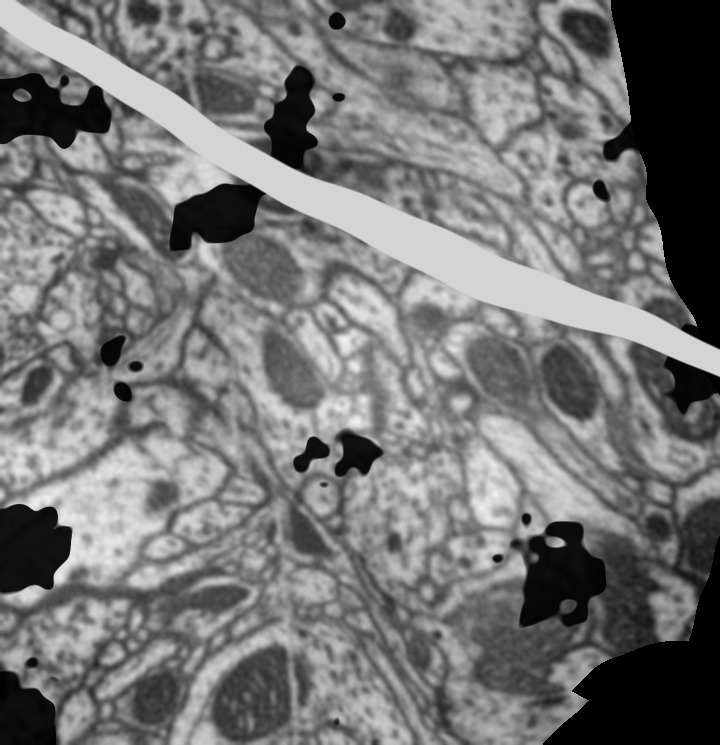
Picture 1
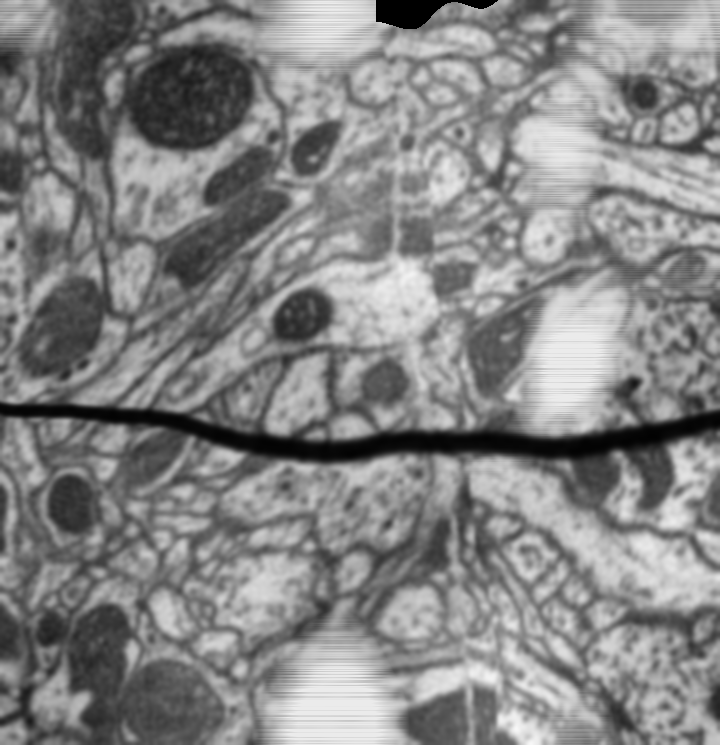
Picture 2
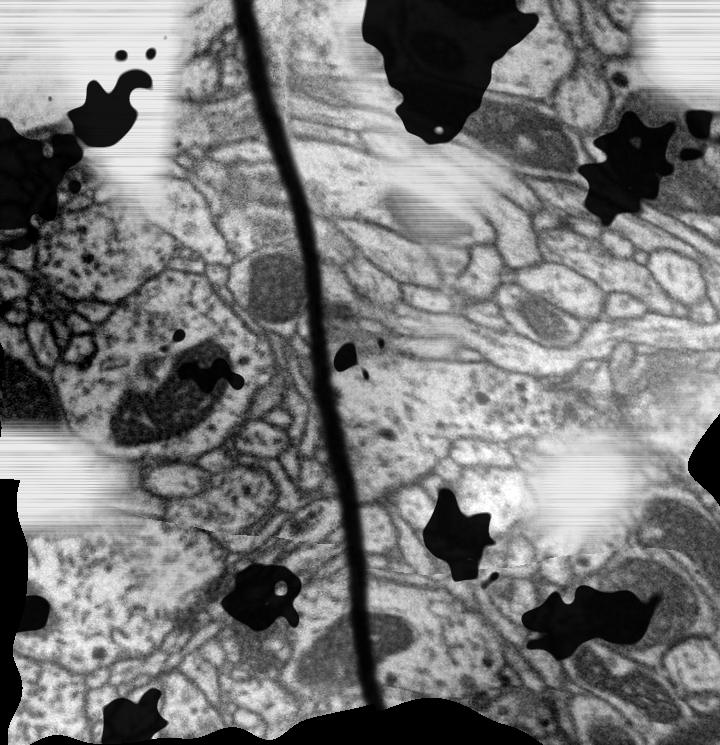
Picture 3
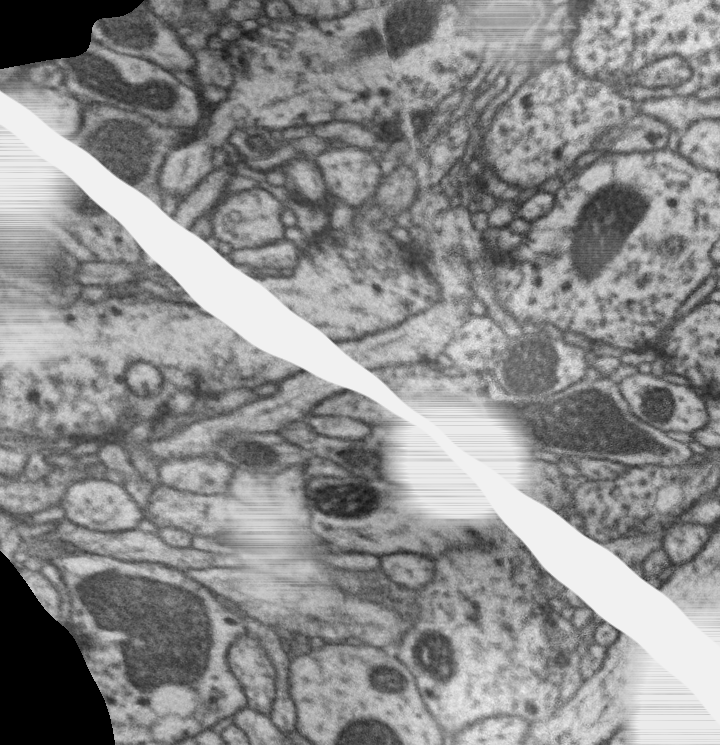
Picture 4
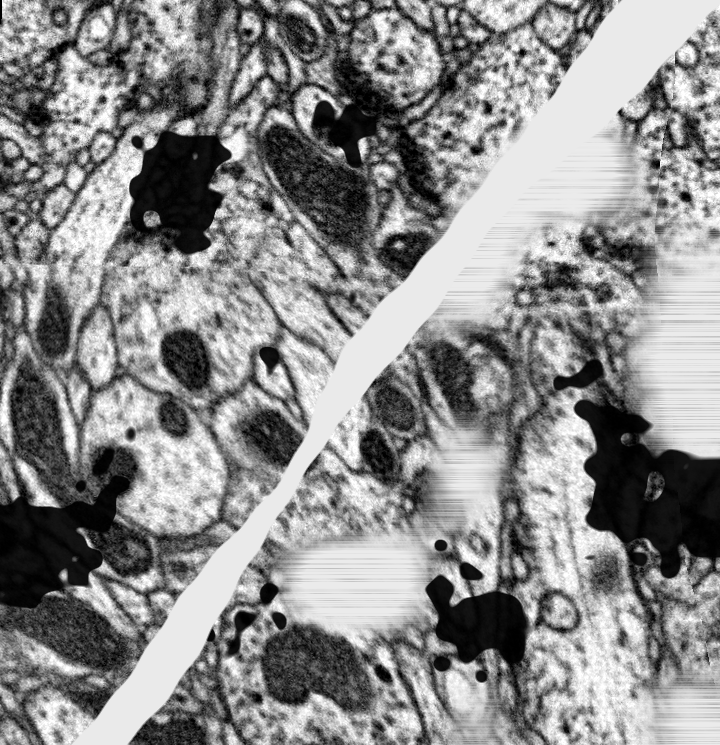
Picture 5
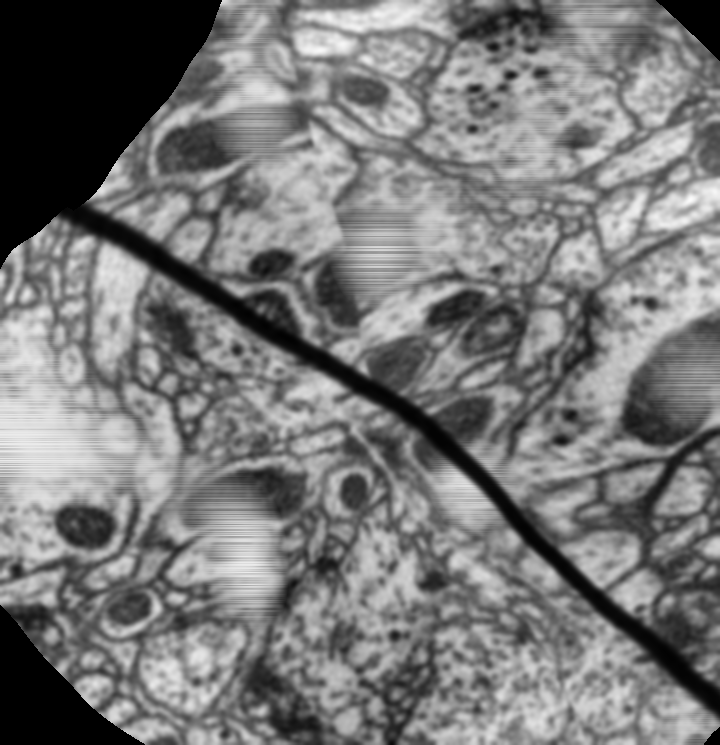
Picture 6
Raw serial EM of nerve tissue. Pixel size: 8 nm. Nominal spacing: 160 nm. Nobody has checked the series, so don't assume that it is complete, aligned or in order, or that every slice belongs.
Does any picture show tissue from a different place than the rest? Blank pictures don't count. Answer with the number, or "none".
none

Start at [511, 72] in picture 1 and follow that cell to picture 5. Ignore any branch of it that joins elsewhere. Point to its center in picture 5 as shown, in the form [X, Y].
[189, 571]

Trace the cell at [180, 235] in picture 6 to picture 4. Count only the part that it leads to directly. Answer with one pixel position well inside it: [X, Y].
[490, 737]

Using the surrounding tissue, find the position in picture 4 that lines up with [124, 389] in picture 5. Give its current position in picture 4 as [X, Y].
[431, 719]

